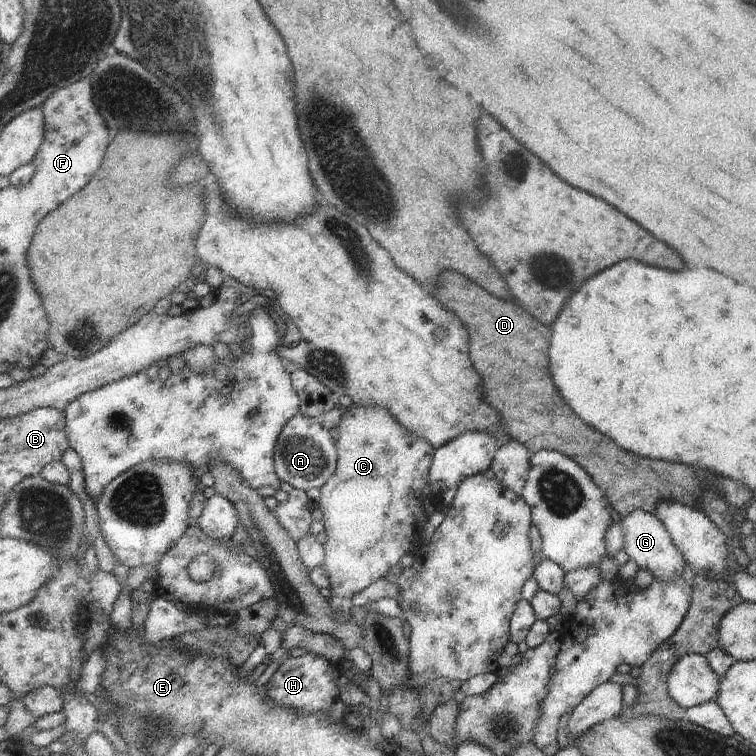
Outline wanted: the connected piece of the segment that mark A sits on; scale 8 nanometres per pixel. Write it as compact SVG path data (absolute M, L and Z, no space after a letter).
M301 413L289 420L281 431L275 445L275 472L282 482L287 482L293 489L306 491L320 489L329 482L338 465L338 446L333 442L321 422L315 417L307 417Z

